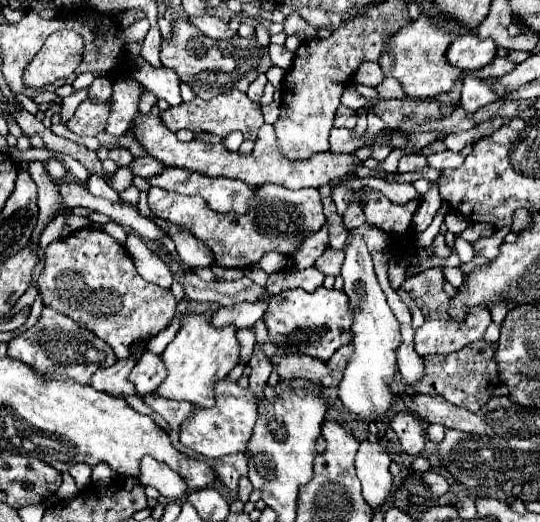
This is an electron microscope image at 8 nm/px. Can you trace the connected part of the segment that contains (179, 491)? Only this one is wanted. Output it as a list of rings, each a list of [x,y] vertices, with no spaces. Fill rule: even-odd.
[[[151,456],[141,458],[137,480],[141,486],[157,488],[161,496],[171,498],[171,500],[179,500],[187,492],[187,484],[183,482],[183,478],[175,470],[171,470],[167,464],[157,462]]]

